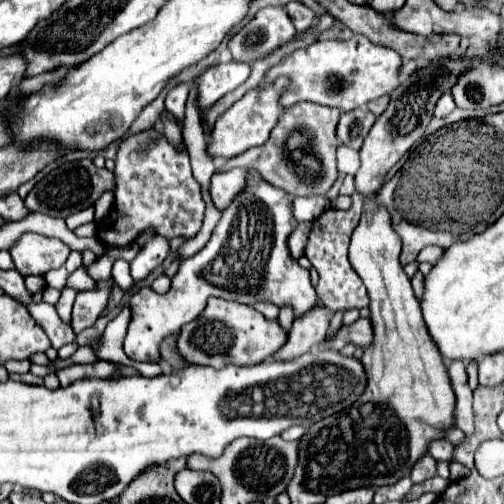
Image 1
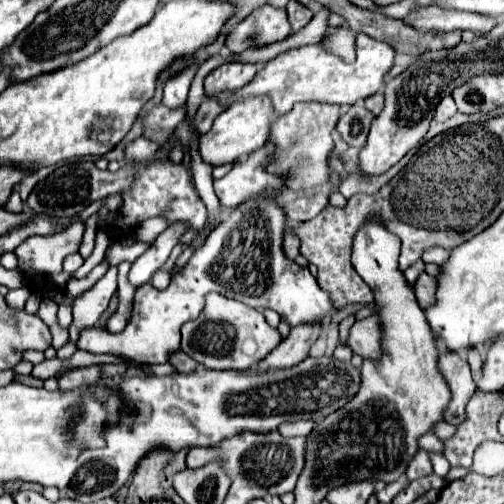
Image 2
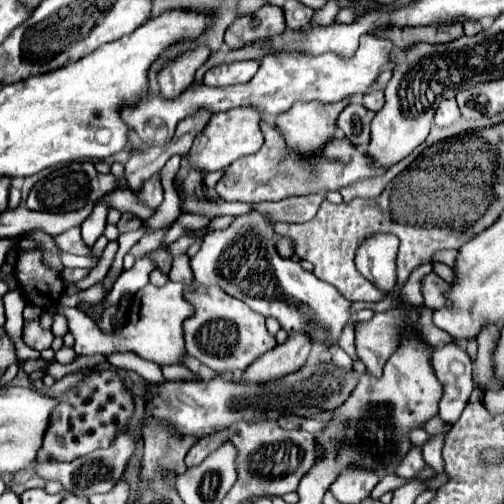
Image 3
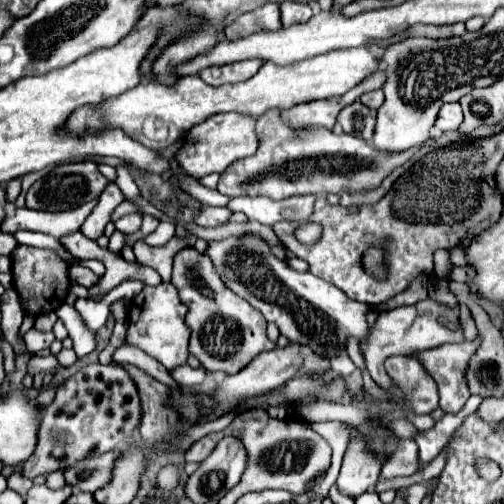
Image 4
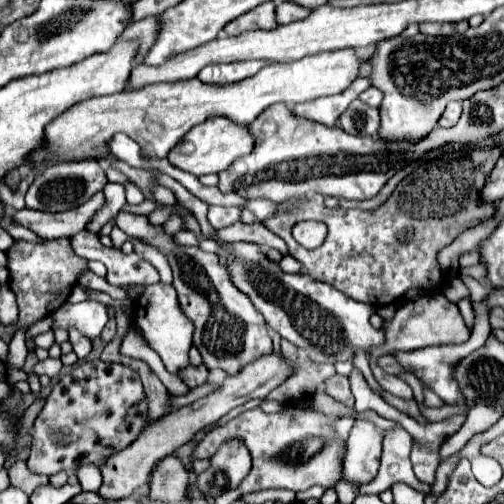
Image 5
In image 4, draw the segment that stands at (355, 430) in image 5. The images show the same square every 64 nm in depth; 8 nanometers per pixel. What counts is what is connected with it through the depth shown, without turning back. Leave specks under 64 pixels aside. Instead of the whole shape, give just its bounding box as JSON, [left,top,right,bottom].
[336,434,380,496]

